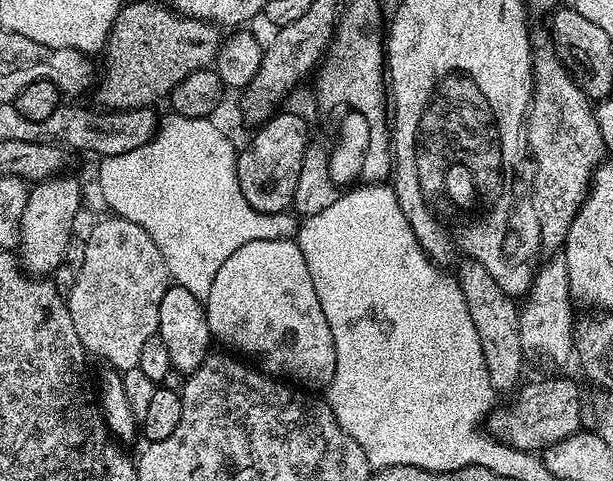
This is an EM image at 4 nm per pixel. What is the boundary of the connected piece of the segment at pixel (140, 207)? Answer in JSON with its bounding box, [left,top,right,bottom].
[98,114,284,301]

